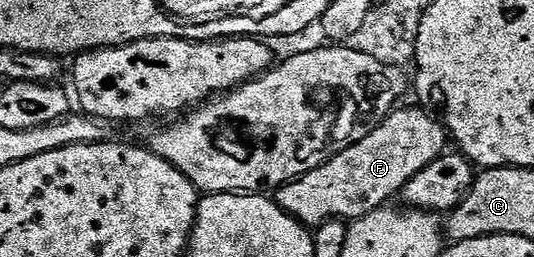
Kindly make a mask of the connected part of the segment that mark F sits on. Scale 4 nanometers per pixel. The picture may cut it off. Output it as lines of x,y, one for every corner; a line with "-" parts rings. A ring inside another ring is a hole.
424,107
392,111
379,127
371,130
367,138
349,144
338,156
332,156
323,166
311,170
305,176
291,181
276,193
275,199
284,212
301,221
306,226
320,226
340,218
352,222
371,214
372,211
388,205
392,196
396,197
405,186
405,181
415,178
431,162
435,162
446,151
447,129
436,115
428,116

